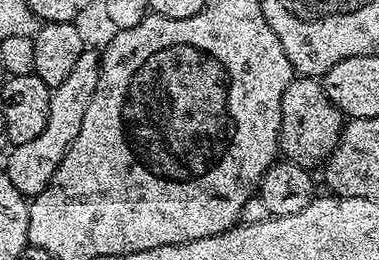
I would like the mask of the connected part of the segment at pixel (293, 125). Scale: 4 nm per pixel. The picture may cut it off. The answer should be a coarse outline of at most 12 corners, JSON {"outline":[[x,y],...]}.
{"outline":[[320,79],[283,90],[279,152],[310,170],[339,142],[341,111]]}

